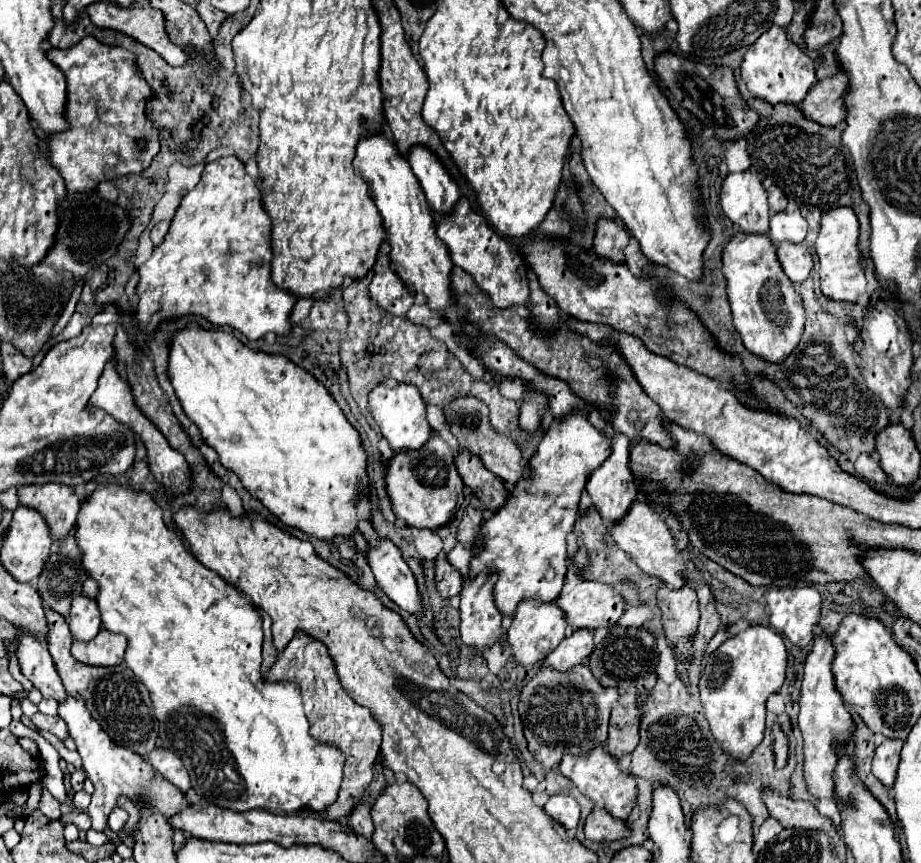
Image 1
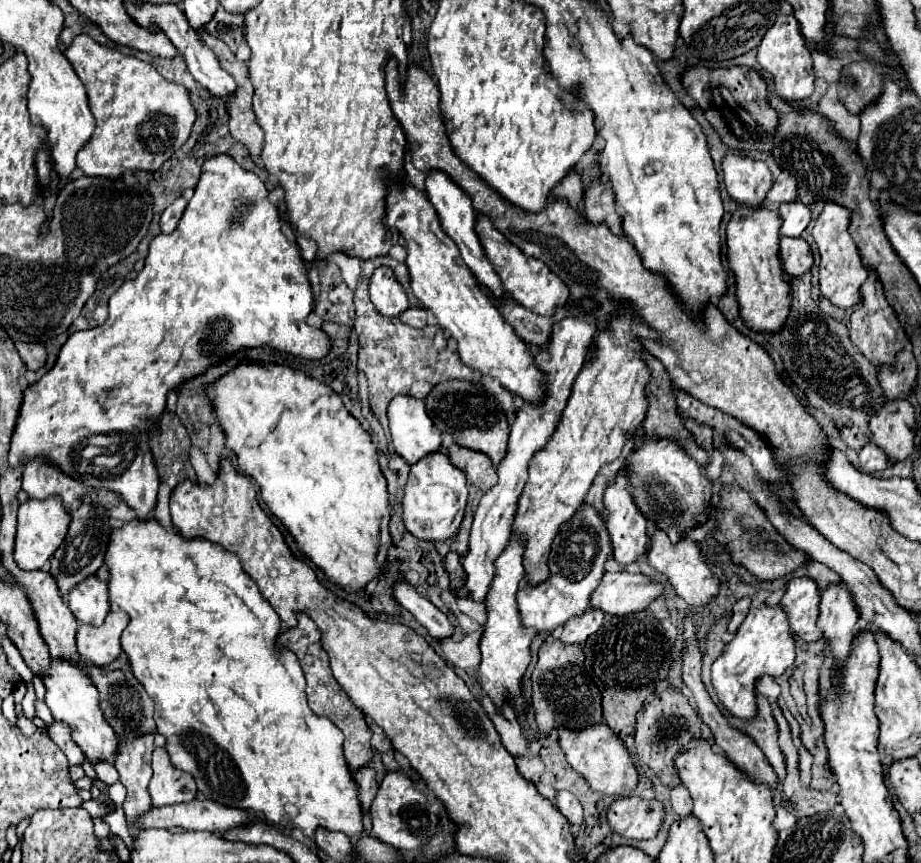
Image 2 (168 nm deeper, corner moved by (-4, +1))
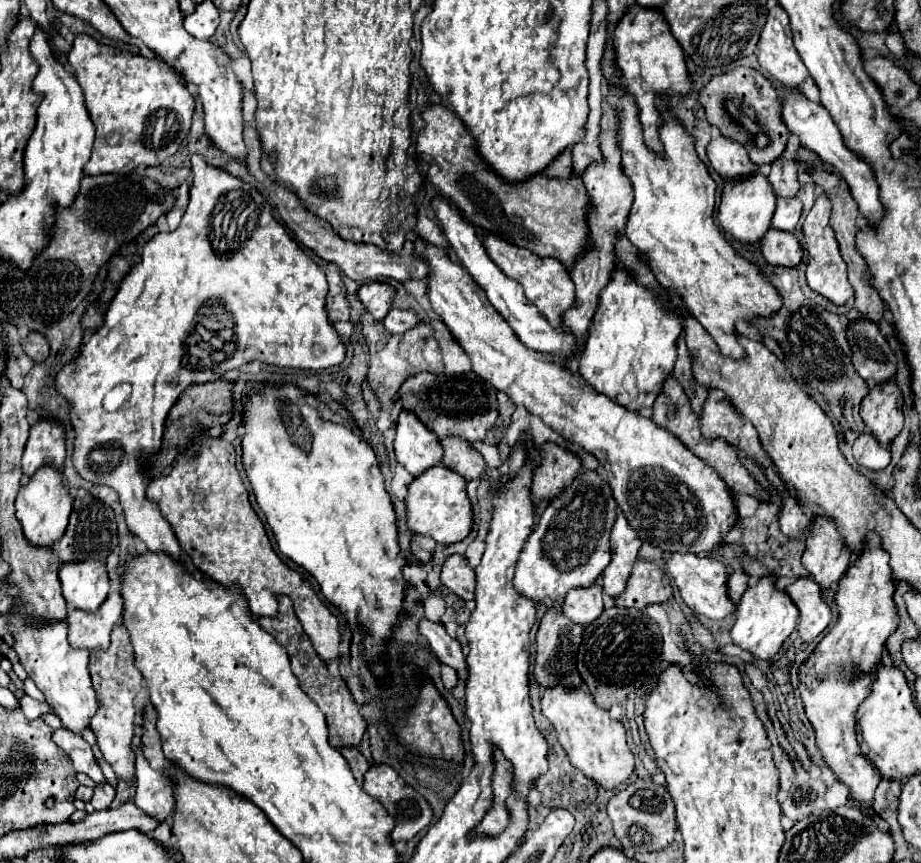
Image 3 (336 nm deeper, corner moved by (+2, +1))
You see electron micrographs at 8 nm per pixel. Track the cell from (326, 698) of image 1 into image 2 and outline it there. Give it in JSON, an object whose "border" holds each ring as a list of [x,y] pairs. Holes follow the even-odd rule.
{"border":[[[298,613],[298,625],[294,629],[288,629],[284,633],[284,639],[288,641],[288,649],[296,653],[296,657],[302,665],[302,671],[304,671],[304,677],[308,683],[308,705],[310,705],[310,709],[320,717],[328,717],[330,721],[334,721],[334,725],[338,729],[342,729],[342,733],[346,737],[346,743],[344,743],[346,763],[352,769],[352,773],[356,773],[358,769],[362,769],[372,759],[372,745],[370,745],[372,729],[364,721],[364,713],[350,701],[350,697],[344,693],[344,689],[332,677],[328,653],[320,645],[320,635],[322,633],[314,625],[314,621],[306,613]]]}

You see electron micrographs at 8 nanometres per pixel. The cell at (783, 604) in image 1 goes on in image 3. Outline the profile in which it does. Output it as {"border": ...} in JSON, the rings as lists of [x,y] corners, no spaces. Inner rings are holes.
{"border":[[[800,577],[800,579],[796,579],[794,583],[790,583],[790,585],[786,587],[786,591],[788,591],[788,595],[792,597],[792,601],[796,603],[798,611],[800,611],[798,627],[796,627],[798,633],[800,633],[800,637],[802,637],[804,641],[814,641],[814,639],[830,625],[830,621],[832,621],[832,609],[828,607],[828,603],[826,603],[826,599],[824,599],[824,595],[822,595],[820,585],[818,585],[812,577]]]}

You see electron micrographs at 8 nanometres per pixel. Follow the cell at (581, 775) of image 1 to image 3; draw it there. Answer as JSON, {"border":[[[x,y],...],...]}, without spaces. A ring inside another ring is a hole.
{"border":[[[554,685],[544,689],[542,713],[554,725],[558,741],[570,757],[570,763],[578,767],[588,779],[596,781],[604,789],[614,789],[622,785],[634,771],[634,755],[626,743],[626,729],[620,721],[610,719],[606,709],[594,703],[594,697],[586,689],[566,689],[564,685]],[[598,733],[602,741],[598,741]],[[610,755],[612,761],[606,759]]]}

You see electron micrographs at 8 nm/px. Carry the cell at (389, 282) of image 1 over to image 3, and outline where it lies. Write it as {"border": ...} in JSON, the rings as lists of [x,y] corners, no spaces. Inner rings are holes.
{"border":[[[364,283],[358,289],[360,301],[376,321],[382,321],[388,309],[392,307],[394,293],[394,287],[390,287],[388,283]]]}

